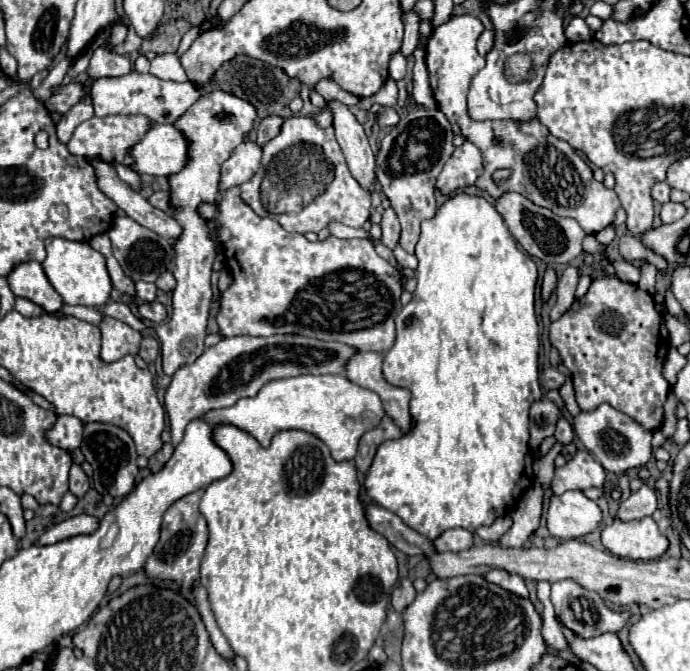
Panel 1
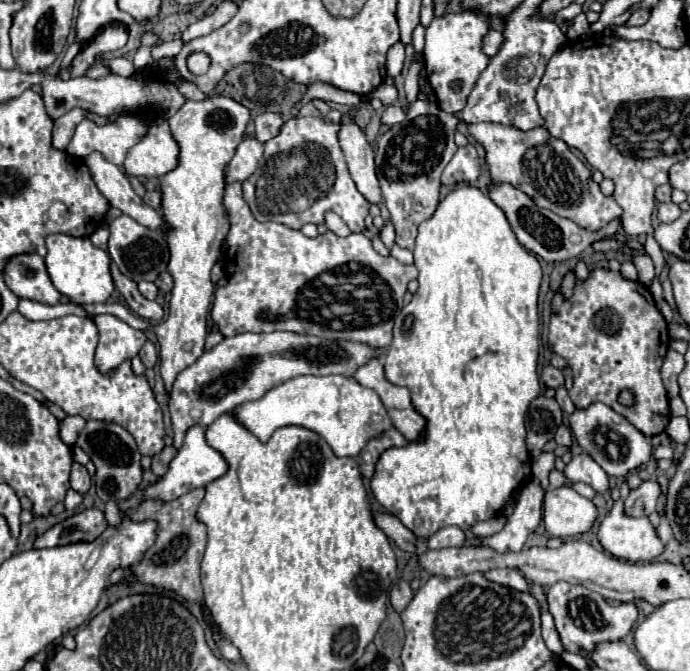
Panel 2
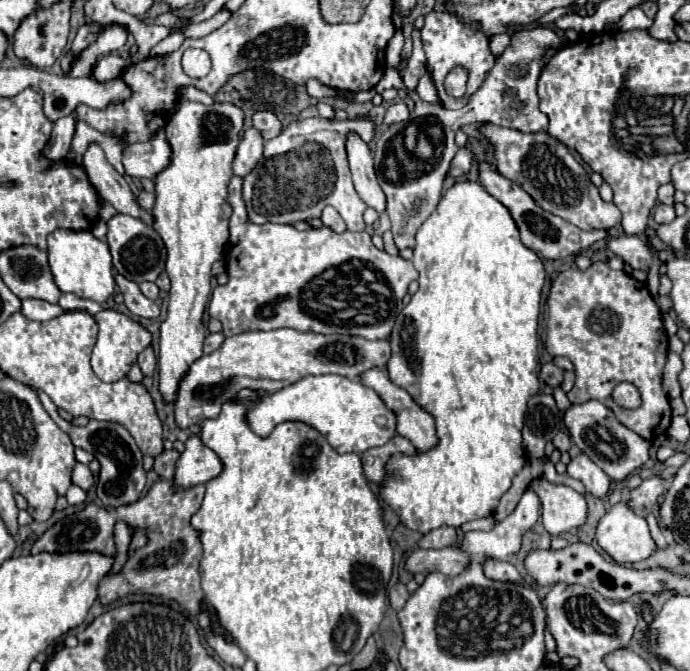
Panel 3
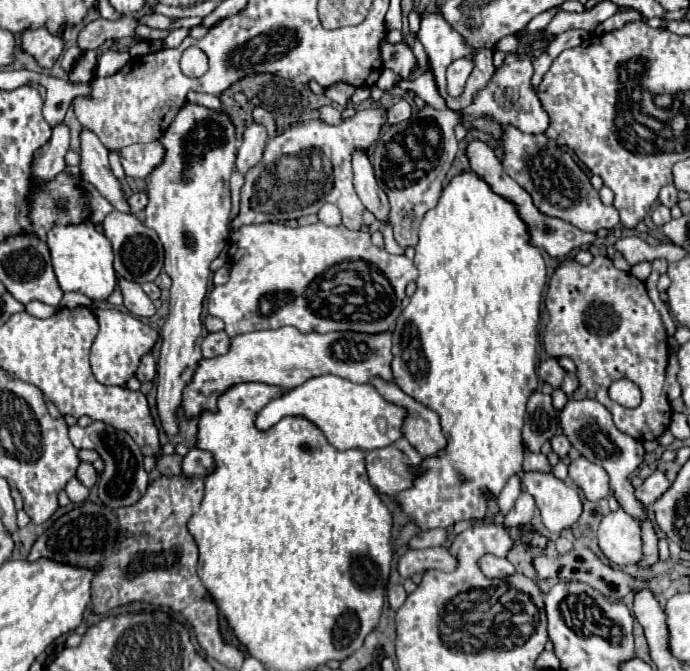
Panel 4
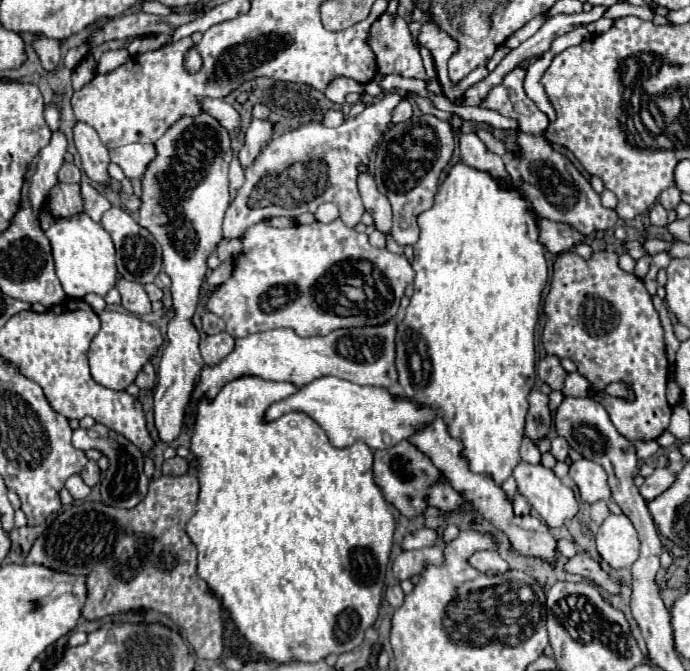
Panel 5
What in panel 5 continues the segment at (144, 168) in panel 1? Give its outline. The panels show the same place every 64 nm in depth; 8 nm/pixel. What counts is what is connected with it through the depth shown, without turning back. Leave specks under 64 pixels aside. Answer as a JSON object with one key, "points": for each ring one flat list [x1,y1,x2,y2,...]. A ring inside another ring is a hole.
{"points":[[128,144,110,150,110,160,116,162,128,178,142,178,148,164,156,158,154,144]]}

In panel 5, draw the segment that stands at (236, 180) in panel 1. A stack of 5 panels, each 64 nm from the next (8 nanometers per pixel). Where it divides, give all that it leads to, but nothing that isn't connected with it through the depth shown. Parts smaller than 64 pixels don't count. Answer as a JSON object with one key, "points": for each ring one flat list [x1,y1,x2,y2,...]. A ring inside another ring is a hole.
{"points":[[252,120,252,124,246,130,244,144,238,152,240,164,248,166,254,162,254,158,260,154,262,146,272,138,272,122,270,120]]}

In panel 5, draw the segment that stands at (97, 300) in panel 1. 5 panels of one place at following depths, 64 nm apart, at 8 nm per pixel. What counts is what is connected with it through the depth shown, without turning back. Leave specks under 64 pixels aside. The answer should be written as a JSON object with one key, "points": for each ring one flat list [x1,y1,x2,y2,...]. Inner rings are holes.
{"points":[[82,212,72,218,56,220,48,228,46,238,52,244,52,258,56,264,56,274,66,296,84,298,90,292,98,296,106,296,114,288,118,272,116,272,116,262,114,262,112,238,88,214]]}

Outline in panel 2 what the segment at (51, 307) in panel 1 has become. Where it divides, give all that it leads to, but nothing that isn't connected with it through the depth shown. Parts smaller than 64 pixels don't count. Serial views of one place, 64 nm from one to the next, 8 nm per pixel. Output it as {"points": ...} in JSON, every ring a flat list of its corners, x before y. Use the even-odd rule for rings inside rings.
{"points":[[22,254,10,258,4,270,4,280,18,298,36,300,48,306,60,302,60,292,54,288,44,260,38,254]]}

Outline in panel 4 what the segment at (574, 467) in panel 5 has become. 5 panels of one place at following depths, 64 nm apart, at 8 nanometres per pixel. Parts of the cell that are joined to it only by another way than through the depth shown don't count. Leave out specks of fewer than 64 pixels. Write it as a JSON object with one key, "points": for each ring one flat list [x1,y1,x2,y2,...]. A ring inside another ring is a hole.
{"points":[[584,456,570,462,568,476,582,488,582,492,588,500,600,500,610,494,606,470,594,462,586,460]]}

